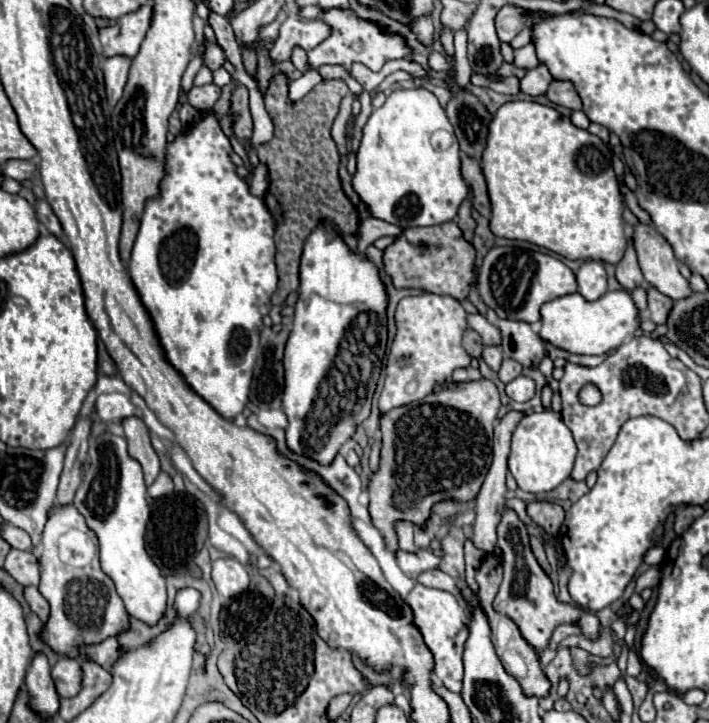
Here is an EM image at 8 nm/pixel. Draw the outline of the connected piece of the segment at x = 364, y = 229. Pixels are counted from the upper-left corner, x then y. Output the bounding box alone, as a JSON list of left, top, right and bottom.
[357,218,403,250]

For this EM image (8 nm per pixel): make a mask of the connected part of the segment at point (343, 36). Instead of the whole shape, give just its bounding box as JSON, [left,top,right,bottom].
[289,6,411,102]

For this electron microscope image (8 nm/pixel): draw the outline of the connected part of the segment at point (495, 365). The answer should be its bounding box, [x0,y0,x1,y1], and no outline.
[483,346,503,370]

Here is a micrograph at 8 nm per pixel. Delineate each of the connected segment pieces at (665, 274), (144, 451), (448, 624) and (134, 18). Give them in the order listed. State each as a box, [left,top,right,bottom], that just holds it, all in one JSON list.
[[633,224,693,300],[123,418,161,486],[405,584,465,692],[99,4,149,58]]

